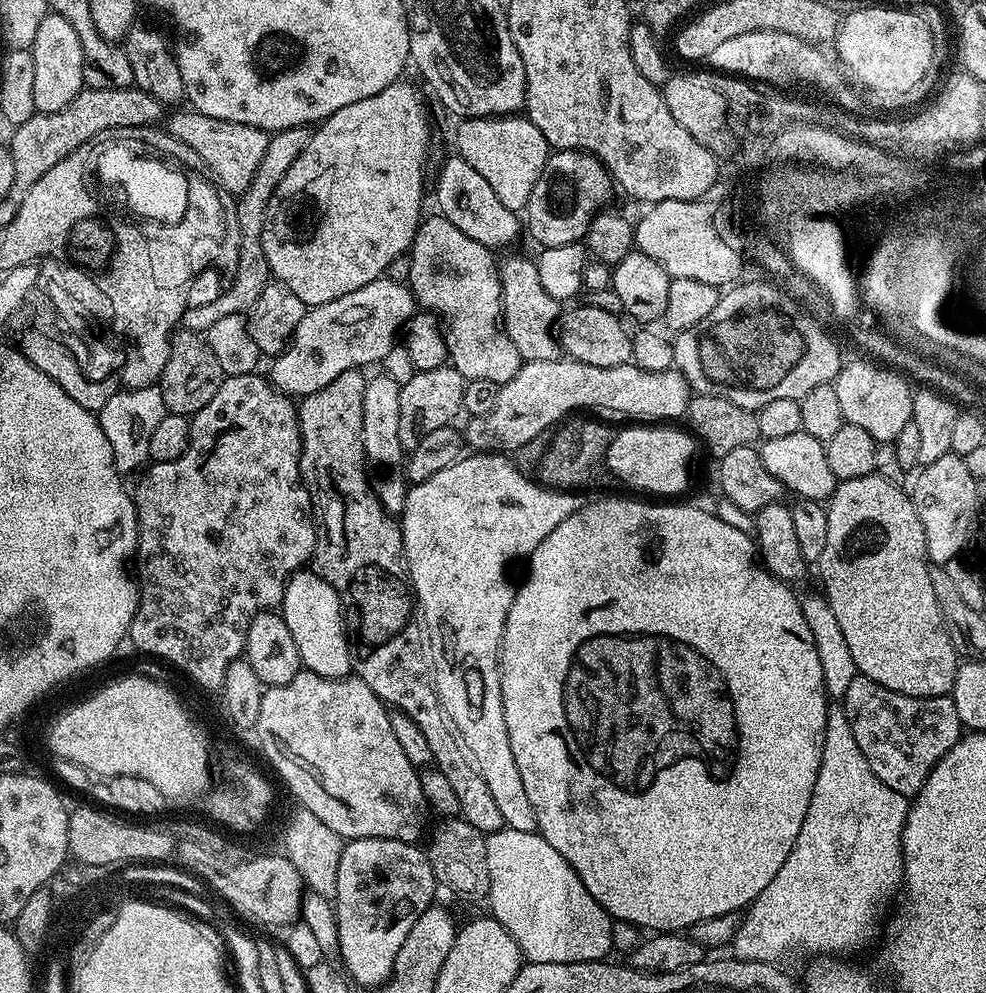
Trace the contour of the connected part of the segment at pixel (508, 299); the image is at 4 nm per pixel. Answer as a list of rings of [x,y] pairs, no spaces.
[[[508,256],[505,260],[501,259],[498,264],[500,271],[500,315],[502,317],[502,327],[504,333],[514,342],[518,350],[521,361],[527,362],[550,362],[559,360],[562,356],[562,349],[557,333],[554,329],[557,327],[560,313],[562,311],[561,301],[550,298],[546,290],[542,290],[542,282],[538,279],[538,266],[535,259],[527,260],[524,256]]]

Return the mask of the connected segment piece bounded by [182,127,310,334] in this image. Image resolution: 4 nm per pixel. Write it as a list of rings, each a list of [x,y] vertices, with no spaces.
[[[307,127],[291,128],[281,132],[271,133],[268,137],[266,154],[262,154],[262,162],[250,182],[250,186],[235,201],[236,212],[234,208],[234,219],[240,236],[240,253],[236,256],[236,273],[232,276],[232,285],[225,290],[221,296],[216,296],[213,300],[208,300],[205,304],[196,304],[185,307],[182,317],[182,324],[189,332],[207,333],[214,322],[219,322],[221,318],[226,318],[229,314],[244,314],[252,307],[252,304],[262,294],[262,290],[270,282],[270,273],[266,254],[262,250],[262,234],[266,227],[268,218],[268,206],[272,203],[276,195],[278,182],[294,166],[294,158],[302,154],[302,150],[308,145],[310,135]]]

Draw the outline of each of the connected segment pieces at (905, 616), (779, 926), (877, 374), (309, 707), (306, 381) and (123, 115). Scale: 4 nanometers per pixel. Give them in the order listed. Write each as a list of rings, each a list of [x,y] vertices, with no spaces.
[[[879,474],[837,483],[836,491],[826,504],[826,550],[822,550],[818,561],[820,580],[824,583],[822,590],[830,610],[834,610],[834,618],[838,618],[838,627],[846,637],[846,646],[850,646],[859,675],[898,694],[946,696],[954,686],[958,653],[952,645],[938,598],[934,598],[926,534],[918,510],[912,505],[911,495],[900,486],[897,481]]]
[[[832,706],[828,709],[826,730],[824,731],[824,745],[822,746],[822,762],[818,766],[818,778],[814,782],[814,794],[810,798],[810,806],[806,810],[806,818],[802,818],[802,830],[798,830],[798,838],[794,842],[794,850],[790,850],[790,858],[782,862],[778,874],[774,874],[770,886],[758,894],[758,898],[748,905],[743,913],[738,930],[734,934],[730,945],[730,952],[738,960],[757,960],[758,962],[776,962],[779,956],[792,952],[816,952],[812,954],[840,954],[836,952],[856,952],[864,948],[876,936],[876,931],[881,931],[880,915],[888,908],[892,895],[899,893],[904,878],[904,849],[900,847],[900,838],[904,830],[904,823],[908,817],[909,797],[890,790],[870,770],[870,762],[866,762],[866,754],[858,750],[858,742],[854,742],[854,730],[850,730],[850,722],[846,718],[843,707]]]
[[[868,358],[861,359],[849,364],[847,361],[834,381],[844,419],[866,430],[866,434],[878,442],[895,442],[904,427],[912,423],[913,385],[899,371]]]
[[[301,670],[297,676],[290,678],[290,682],[282,686],[265,687],[262,694],[262,707],[258,709],[258,722],[254,735],[260,739],[260,744],[264,747],[265,758],[276,767],[277,774],[288,783],[289,790],[300,799],[299,803],[302,807],[310,810],[314,818],[326,822],[326,826],[330,826],[334,834],[338,834],[345,841],[365,840],[366,838],[401,840],[403,844],[416,844],[419,841],[420,831],[424,828],[424,819],[430,816],[428,799],[424,796],[420,782],[420,772],[410,762],[410,758],[406,758],[406,753],[398,743],[398,738],[394,738],[394,730],[390,730],[390,712],[384,701],[379,700],[374,690],[370,690],[370,686],[366,686],[366,682],[362,682],[359,676],[349,674],[339,680],[331,680],[322,678],[313,672]]]
[[[381,278],[374,282],[370,282],[358,290],[350,290],[350,294],[342,294],[342,298],[334,298],[334,302],[322,302],[321,304],[311,305],[311,307],[305,311],[302,322],[298,322],[296,333],[292,335],[292,340],[288,343],[288,347],[271,361],[272,372],[270,371],[270,379],[272,385],[275,386],[275,388],[280,389],[281,392],[286,393],[287,396],[303,398],[310,394],[314,394],[318,390],[322,390],[322,386],[330,386],[330,382],[334,382],[334,378],[338,378],[338,374],[346,374],[346,370],[350,370],[351,368],[364,370],[367,369],[367,364],[379,365],[386,358],[386,354],[390,354],[390,350],[397,347],[398,333],[403,329],[404,325],[407,324],[410,317],[417,311],[417,308],[418,305],[413,298],[412,290],[408,287],[407,283],[387,278]]]
[[[135,86],[131,88],[90,88],[85,87],[83,92],[79,92],[74,98],[74,102],[70,102],[70,106],[62,106],[62,110],[54,110],[53,112],[37,112],[36,115],[26,118],[26,122],[15,125],[11,129],[12,141],[6,144],[10,158],[14,162],[14,182],[12,183],[13,189],[17,193],[23,194],[30,190],[30,186],[34,186],[34,182],[38,182],[38,178],[42,178],[42,174],[46,174],[46,170],[50,170],[50,166],[58,166],[58,162],[62,162],[62,158],[66,158],[74,150],[82,148],[84,142],[90,142],[91,140],[97,139],[101,134],[108,134],[104,132],[112,132],[115,128],[144,128],[147,124],[152,124],[160,115],[165,115],[165,105],[159,104],[154,98],[150,98],[150,94],[146,94],[141,88]]]

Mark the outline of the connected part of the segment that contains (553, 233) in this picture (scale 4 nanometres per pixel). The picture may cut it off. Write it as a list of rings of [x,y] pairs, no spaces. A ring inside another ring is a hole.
[[[553,151],[534,186],[534,194],[530,194],[526,209],[527,235],[529,232],[537,240],[537,245],[545,248],[583,241],[594,213],[607,205],[604,203],[611,198],[612,192],[612,176],[599,158],[589,152]]]

